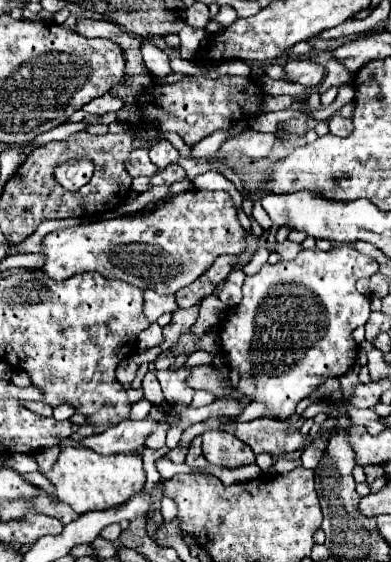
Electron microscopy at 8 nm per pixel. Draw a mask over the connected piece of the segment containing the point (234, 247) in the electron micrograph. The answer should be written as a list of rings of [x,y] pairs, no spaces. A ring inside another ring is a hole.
[[[189,190],[177,198],[165,202],[161,208],[143,218],[111,218],[101,222],[89,222],[79,226],[69,226],[47,234],[39,246],[39,254],[45,258],[45,264],[39,268],[51,280],[61,282],[75,274],[99,272],[107,278],[117,278],[139,286],[141,290],[151,288],[161,294],[175,294],[179,288],[195,282],[217,256],[221,254],[239,254],[245,248],[243,226],[237,220],[237,210],[227,192],[209,192],[209,190]]]

